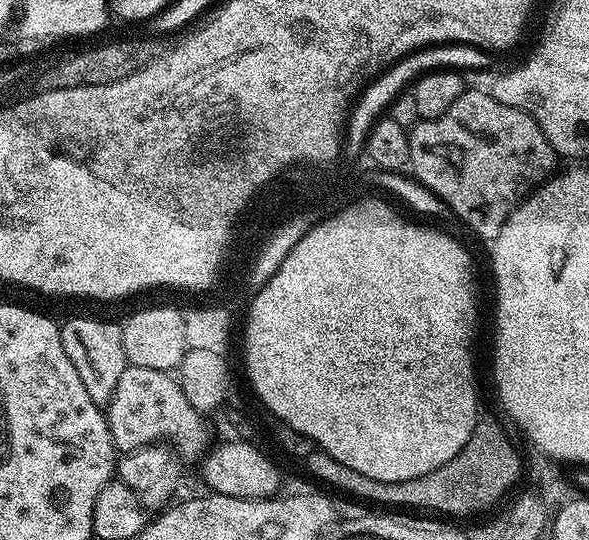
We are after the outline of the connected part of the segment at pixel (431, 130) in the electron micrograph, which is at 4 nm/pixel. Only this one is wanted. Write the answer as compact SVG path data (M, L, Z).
M467 90L459 98L455 98L455 102L451 102L451 106L442 116L434 120L418 119L412 128L408 129L409 133L409 162L408 171L414 180L418 180L423 186L427 186L427 190L431 190L443 201L446 209L450 213L454 212L471 231L477 236L482 236L485 242L492 242L499 234L499 230L503 230L503 222L507 222L507 218L516 210L517 205L529 195L535 188L540 188L550 176L554 175L556 166L559 163L559 157L553 151L553 147L547 142L547 138L543 134L543 130L539 130L539 126L530 116L523 110L515 110L515 106L503 106L503 102L499 102L488 91L473 92Z

